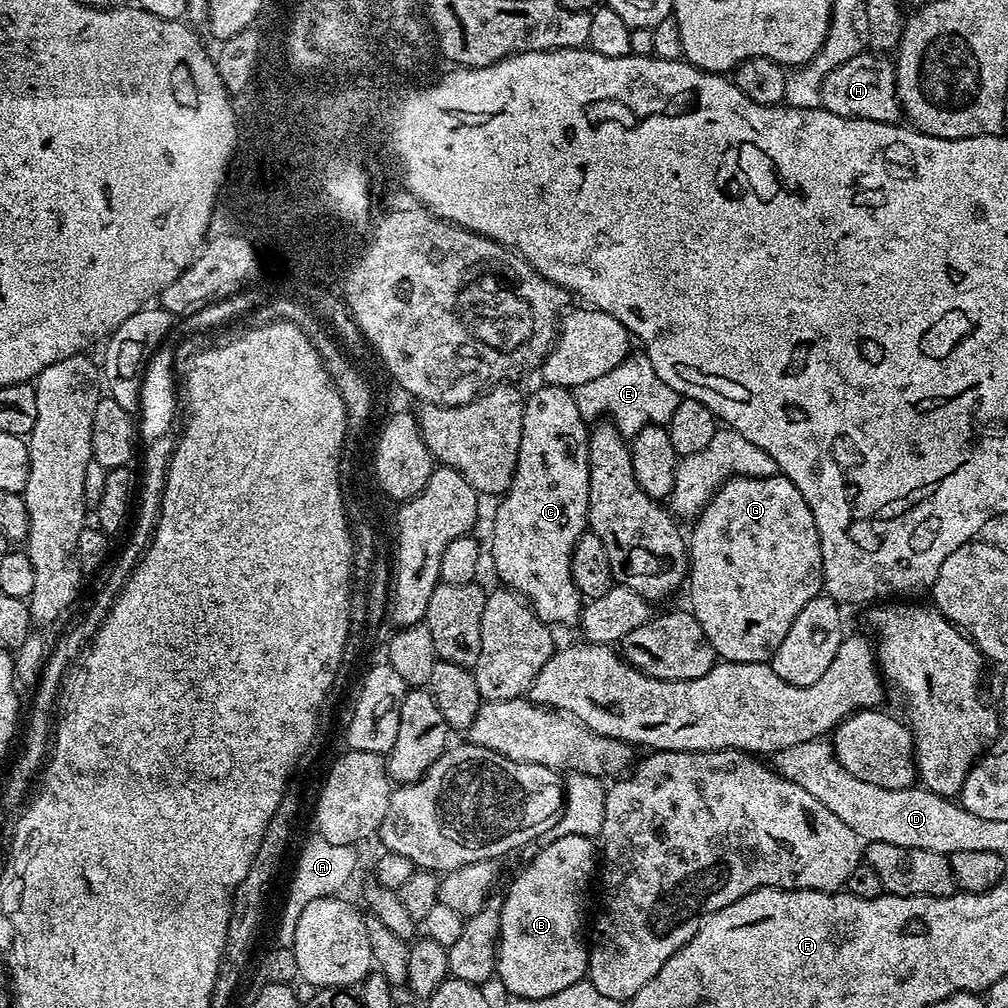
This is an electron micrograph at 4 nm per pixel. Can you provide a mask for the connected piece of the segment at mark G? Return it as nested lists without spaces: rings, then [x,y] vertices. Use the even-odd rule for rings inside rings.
[[[782,474],[770,477],[735,476],[725,481],[699,515],[692,536],[687,537],[688,575],[686,593],[692,599],[690,611],[714,646],[721,661],[767,664],[782,646],[786,630],[798,618],[798,610],[810,598],[824,592],[824,563],[818,526],[806,498]]]

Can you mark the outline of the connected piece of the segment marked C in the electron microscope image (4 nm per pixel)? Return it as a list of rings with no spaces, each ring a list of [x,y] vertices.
[[[552,382],[525,399],[522,426],[516,473],[508,491],[499,497],[496,521],[492,524],[490,551],[496,574],[499,583],[523,598],[542,623],[576,626],[580,623],[582,597],[572,577],[572,551],[580,535],[588,528],[590,498],[586,421],[578,410],[575,395],[569,389],[561,388],[559,383]]]

